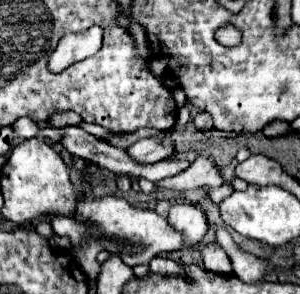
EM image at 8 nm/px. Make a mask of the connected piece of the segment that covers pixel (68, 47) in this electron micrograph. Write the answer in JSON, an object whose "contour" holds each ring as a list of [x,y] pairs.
{"contour":[[[93,26],[87,32],[63,36],[63,40],[59,40],[53,56],[49,58],[49,70],[59,74],[65,68],[69,68],[71,64],[93,56],[101,48],[101,38],[103,38],[103,30],[99,26]]]}

